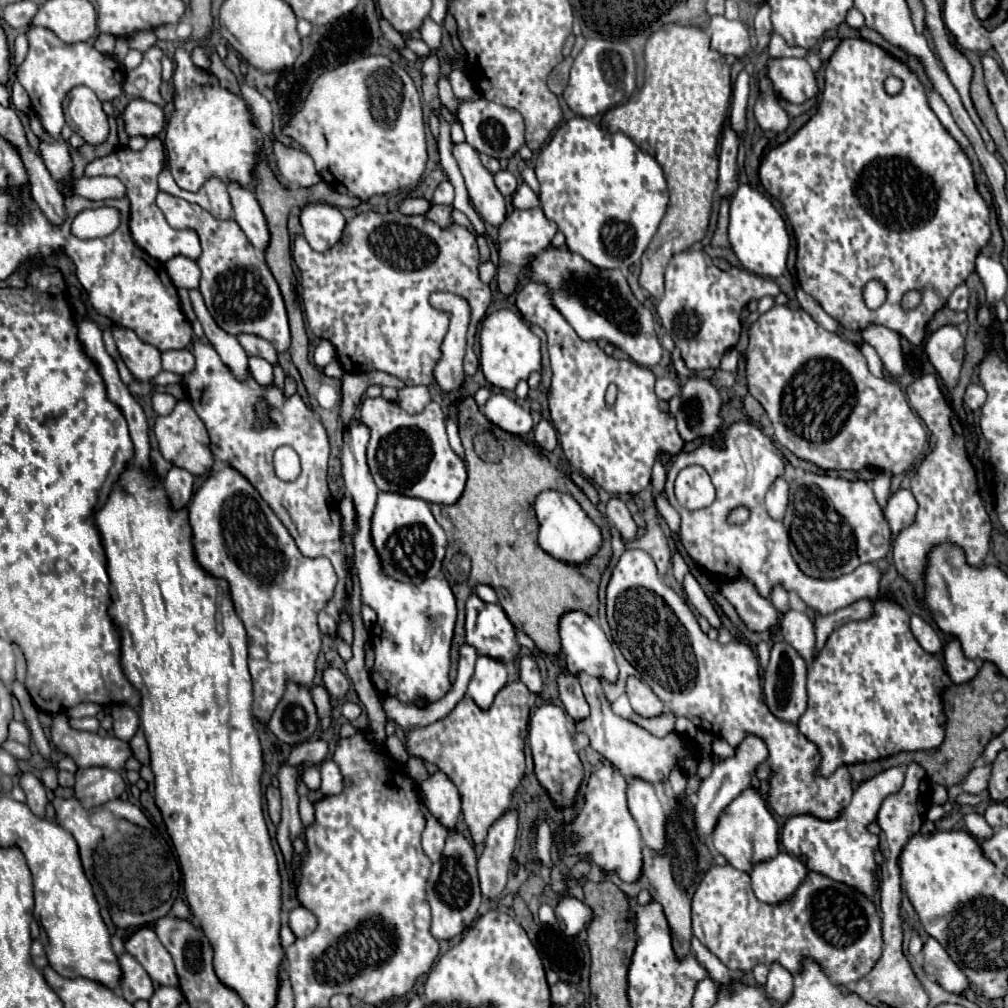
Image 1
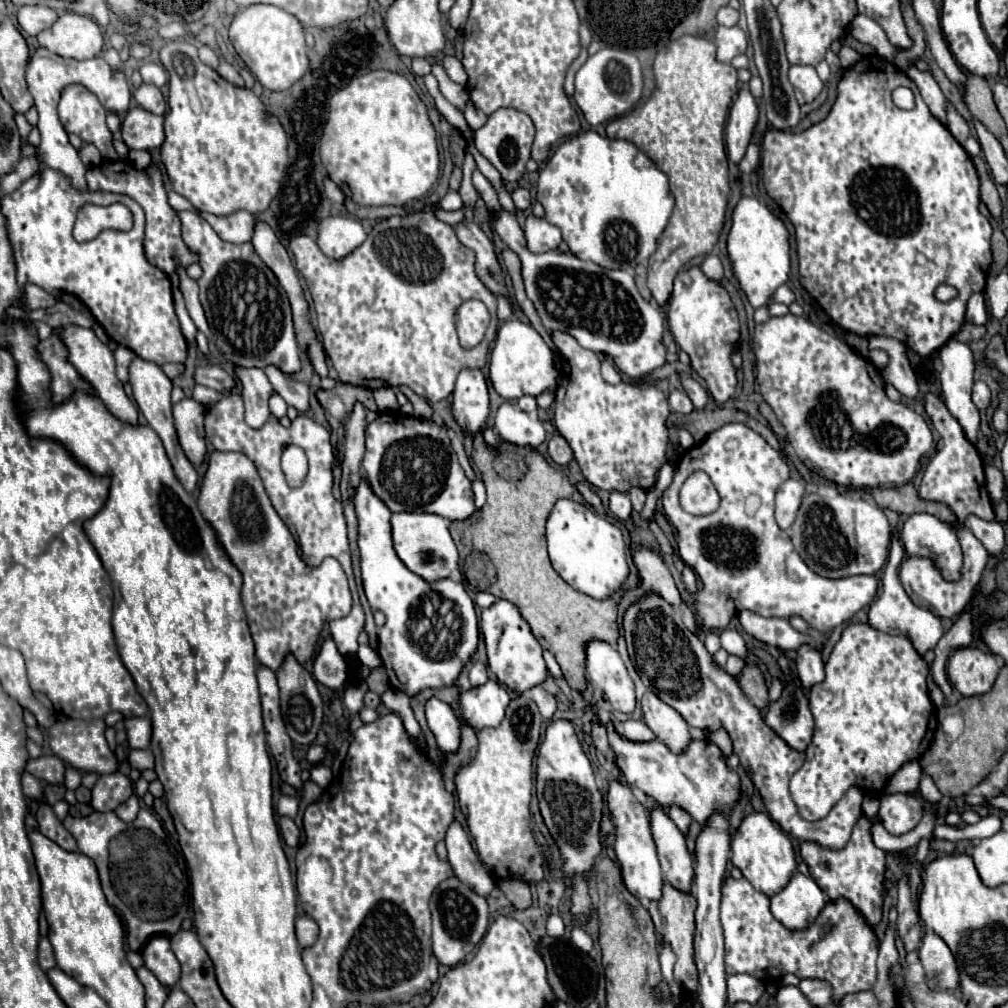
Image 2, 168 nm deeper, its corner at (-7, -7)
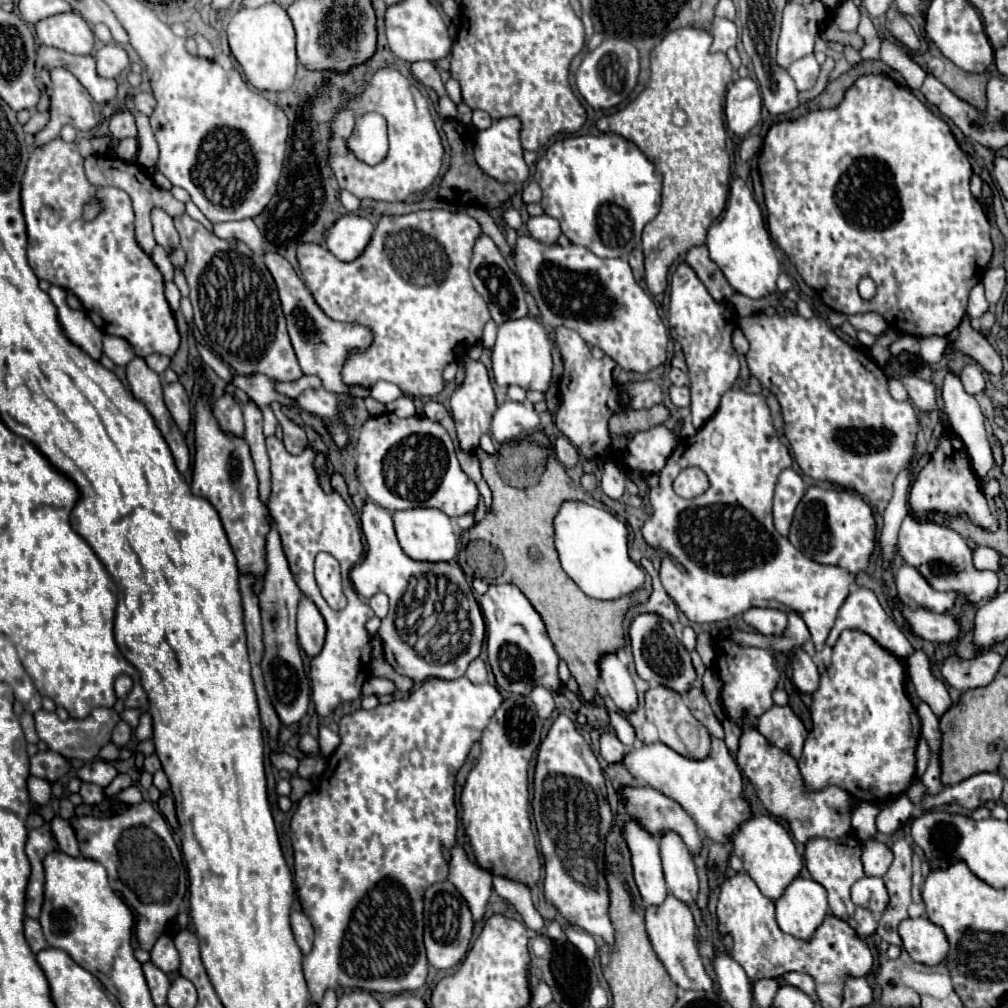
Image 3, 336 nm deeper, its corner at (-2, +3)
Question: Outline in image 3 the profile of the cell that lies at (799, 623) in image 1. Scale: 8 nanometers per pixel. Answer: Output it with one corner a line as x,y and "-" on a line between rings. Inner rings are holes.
798,648
794,652
794,684
800,692
804,694
814,694
814,690
818,690
818,682
820,682
820,674
818,668
812,660
812,656
808,656
802,648

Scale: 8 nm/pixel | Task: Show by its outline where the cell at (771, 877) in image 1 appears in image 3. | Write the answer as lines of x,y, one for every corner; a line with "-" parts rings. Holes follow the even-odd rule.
796,878
784,892
782,898
776,900
776,920
782,932
800,938
800,940
808,940
818,926
824,922
828,914
828,900
826,900
826,890
814,882
814,880
806,880
806,878

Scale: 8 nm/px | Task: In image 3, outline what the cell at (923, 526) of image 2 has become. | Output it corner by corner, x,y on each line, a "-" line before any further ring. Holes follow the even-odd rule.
906,516
900,528
898,548
904,562
908,566
914,566
938,592
956,592
972,606
982,600
990,600
998,594
998,574
974,568
972,548
952,528
944,528
934,522
920,522
914,516

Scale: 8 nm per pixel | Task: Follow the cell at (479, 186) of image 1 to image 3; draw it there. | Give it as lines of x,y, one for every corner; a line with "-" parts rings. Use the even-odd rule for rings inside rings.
518,236
516,256
514,256
518,276
526,290
530,290
536,298
536,304
542,312
542,324
546,332
552,332
558,326
566,326
576,330
590,346
598,346
610,356
622,370
646,374
666,362
666,344
668,330
662,324
658,310
652,298
638,286
632,276
630,264
622,258
598,258
584,246
560,246
560,244
540,244
530,236

